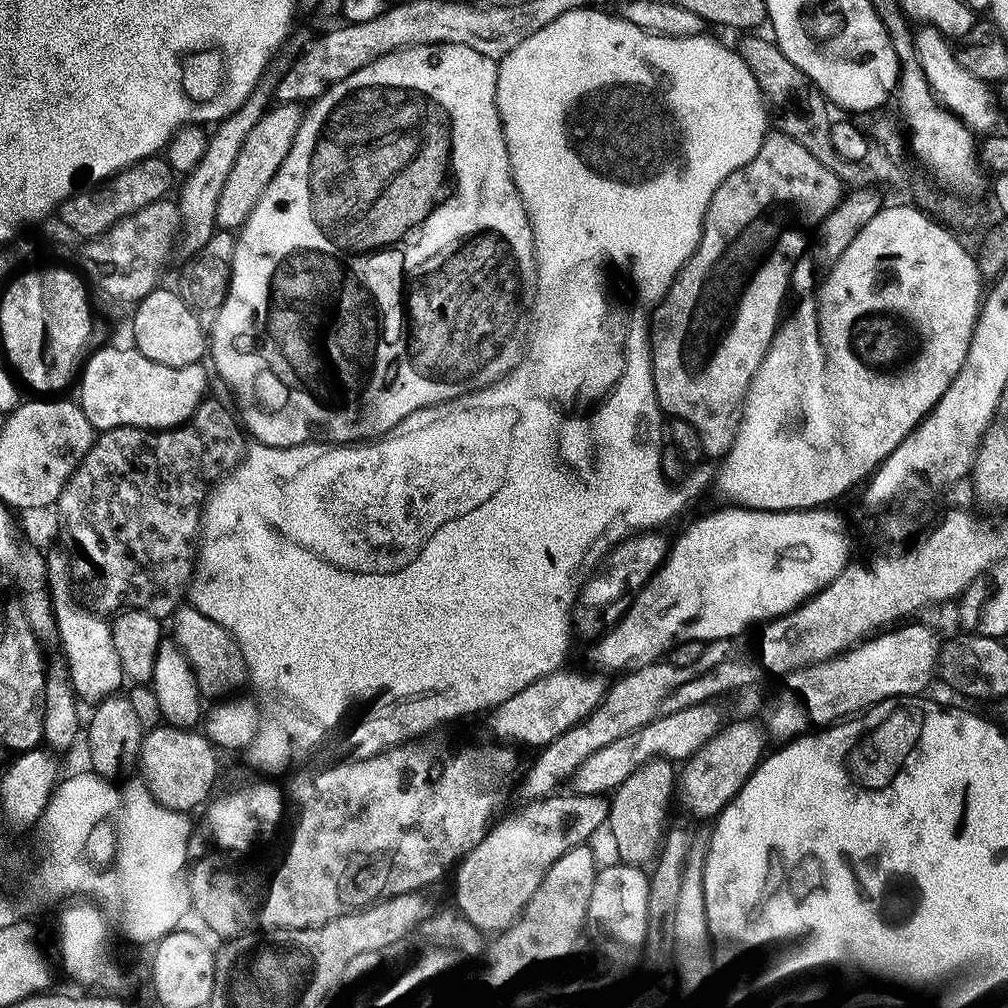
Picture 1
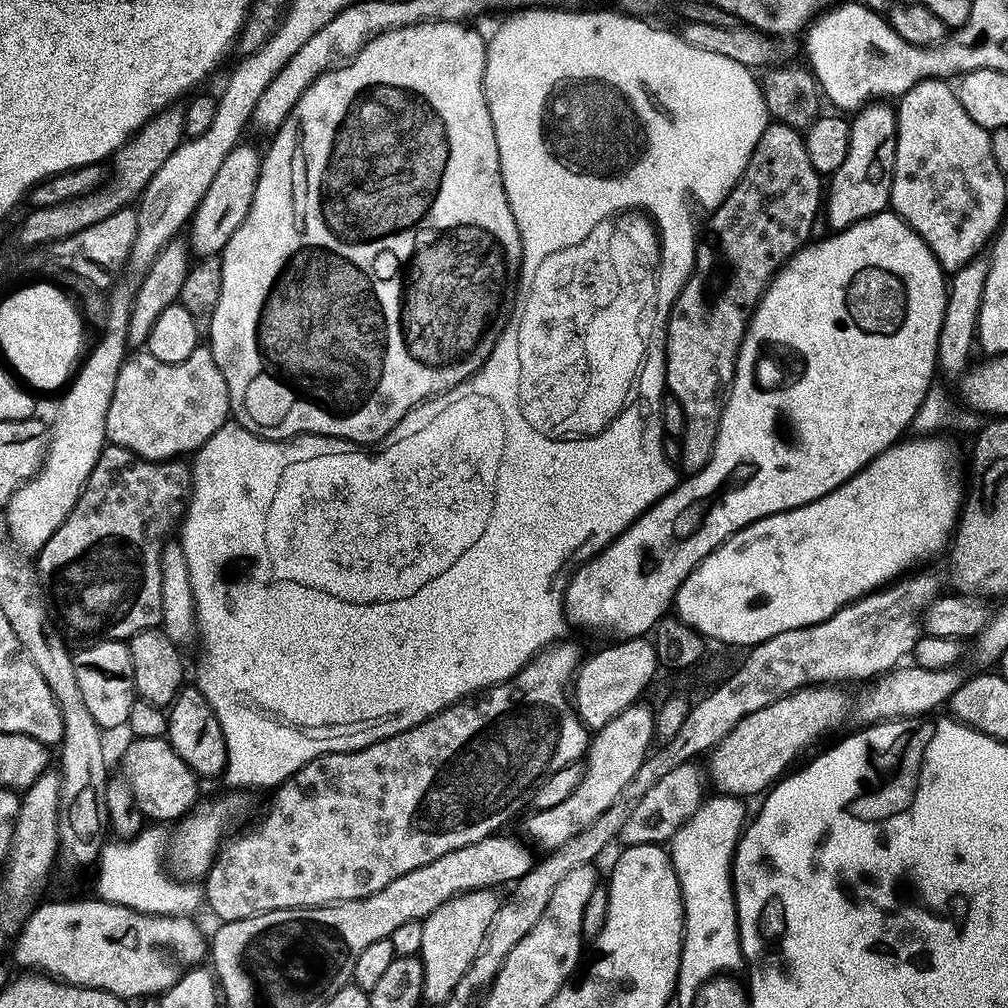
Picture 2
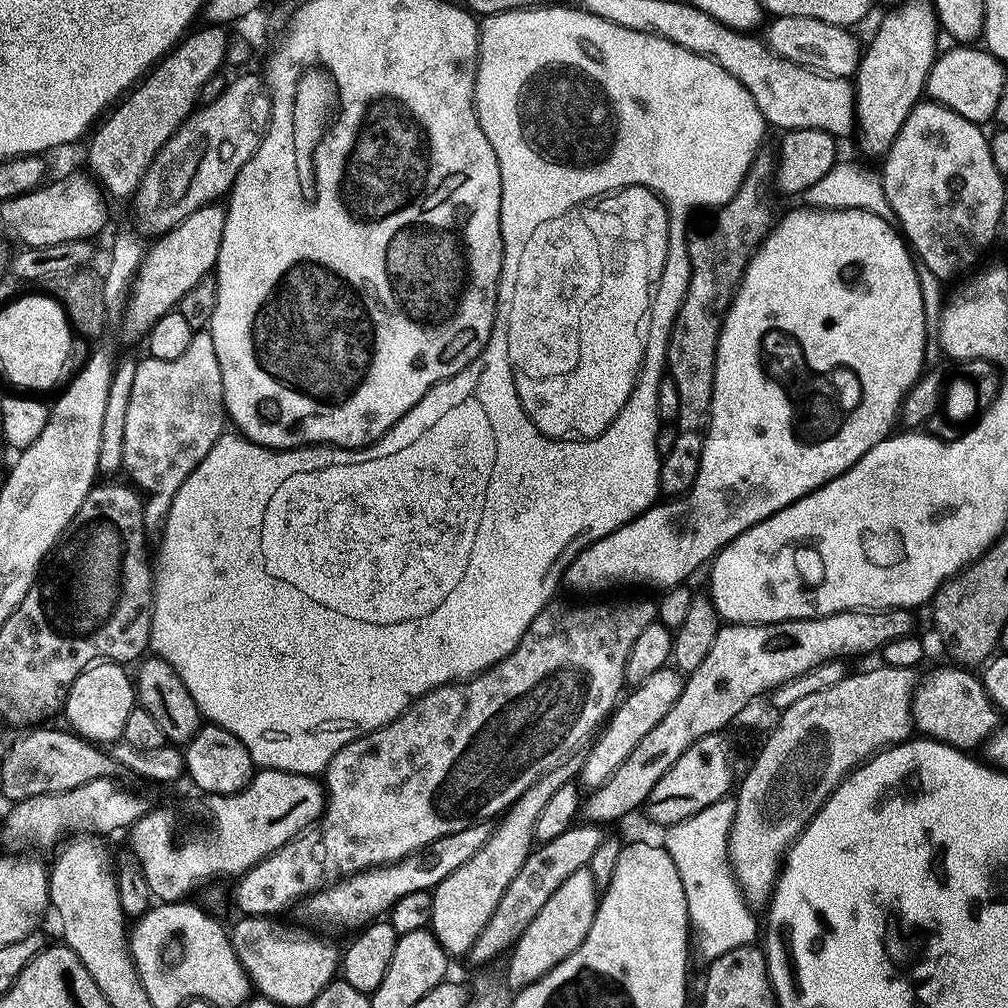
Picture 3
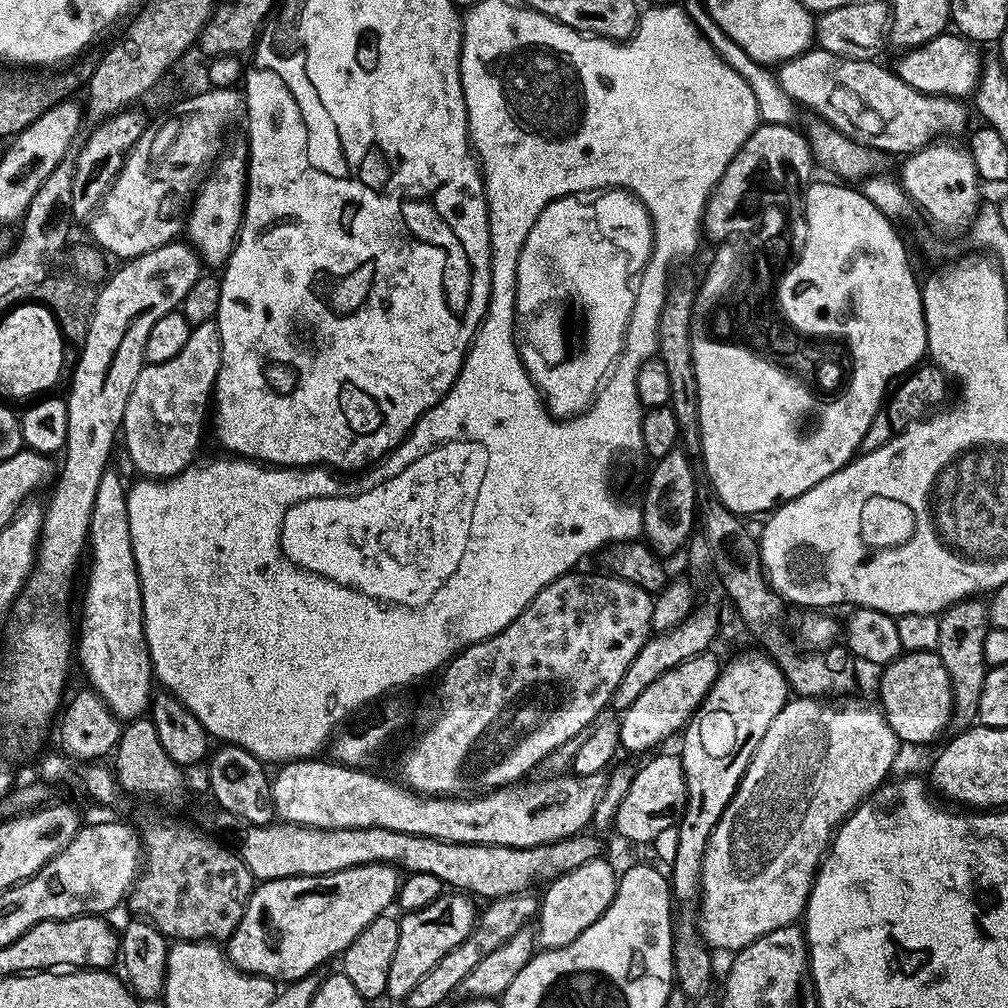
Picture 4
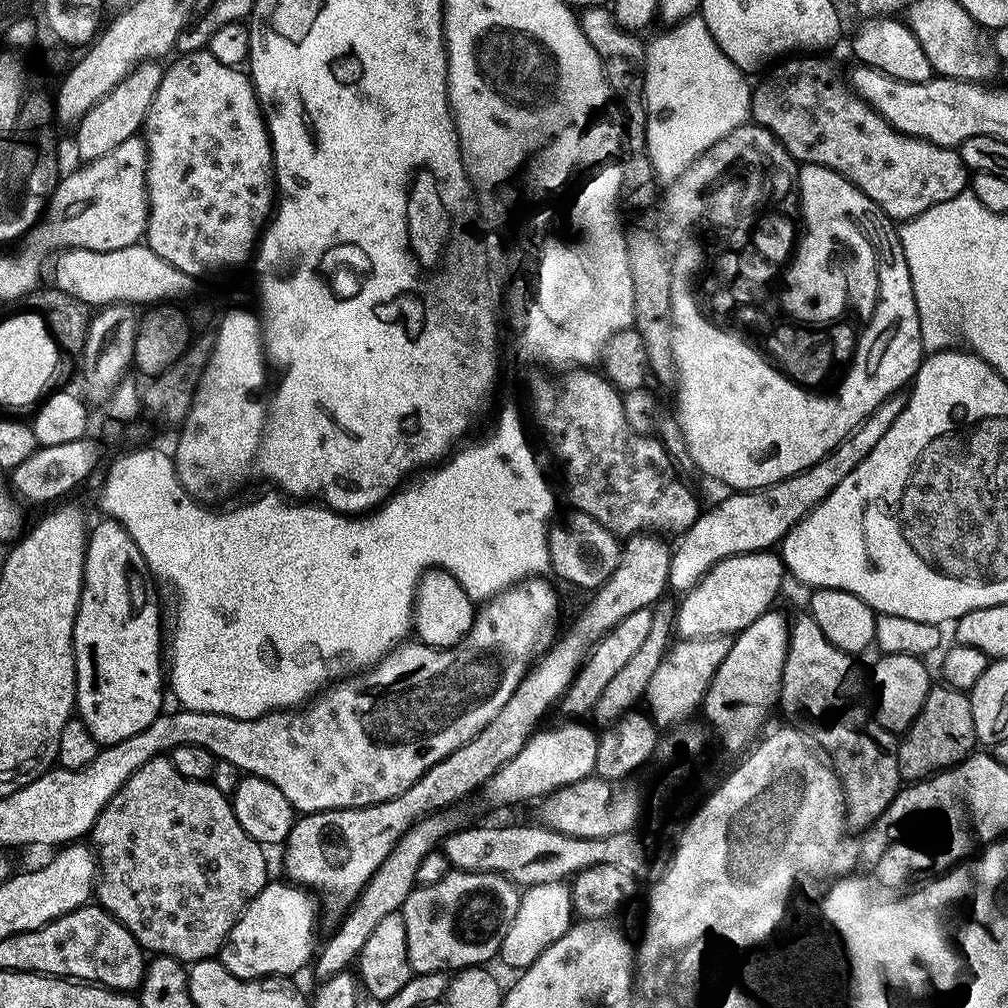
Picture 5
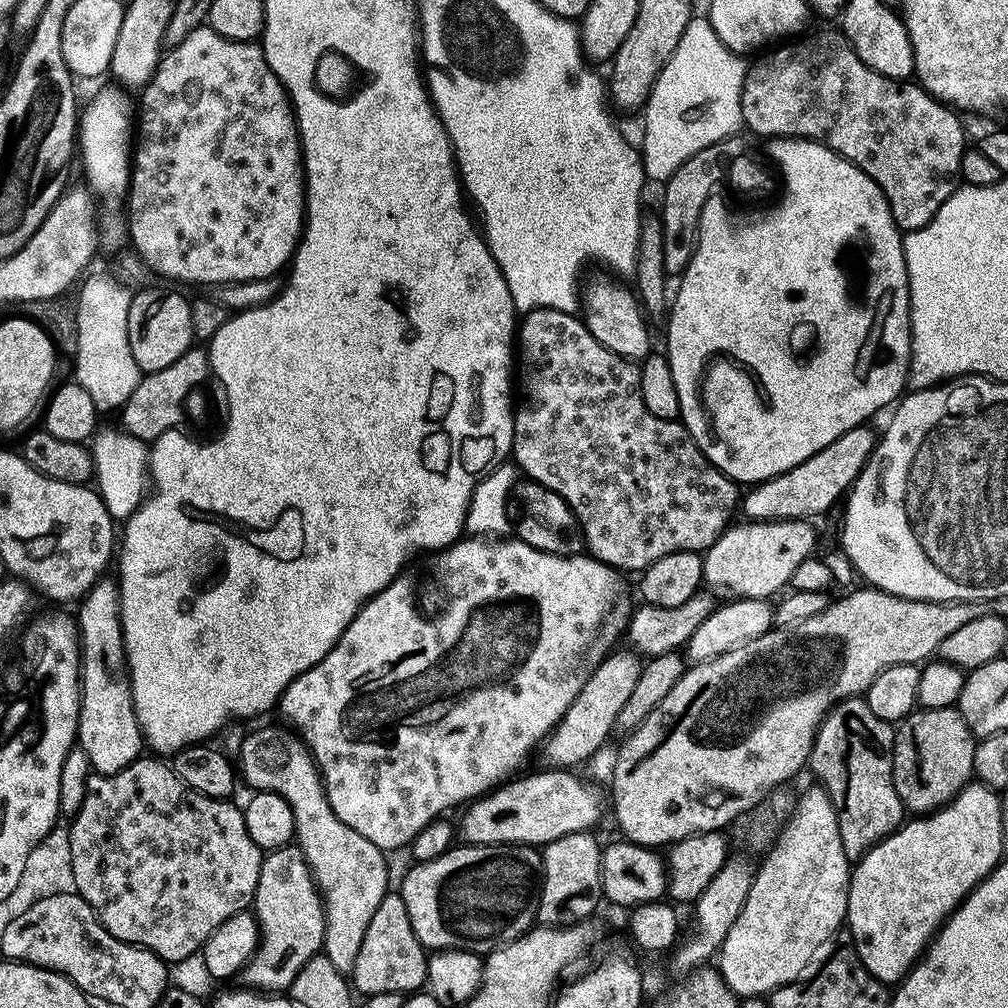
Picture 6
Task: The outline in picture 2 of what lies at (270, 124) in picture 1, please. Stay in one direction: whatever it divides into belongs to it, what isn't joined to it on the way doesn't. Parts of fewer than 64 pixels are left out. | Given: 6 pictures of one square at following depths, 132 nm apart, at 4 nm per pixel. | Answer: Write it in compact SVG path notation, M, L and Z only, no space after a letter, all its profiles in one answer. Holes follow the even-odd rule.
M241 142L230 150L230 154L226 154L226 162L222 162L222 166L218 166L218 174L214 174L214 182L210 182L210 190L206 190L206 194L202 194L202 202L198 202L186 228L186 234L188 232L186 243L197 257L223 253L234 230L238 230L242 226L246 214L250 214L261 159L259 151L256 153L247 142Z

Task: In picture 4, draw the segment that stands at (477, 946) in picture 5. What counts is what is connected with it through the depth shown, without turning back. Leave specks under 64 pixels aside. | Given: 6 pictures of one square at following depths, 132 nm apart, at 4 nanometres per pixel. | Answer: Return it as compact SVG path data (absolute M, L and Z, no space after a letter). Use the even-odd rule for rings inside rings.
M445 894L430 902L430 906L422 906L422 910L405 912L399 917L398 946L394 949L394 962L390 962L390 979L386 981L387 999L405 1000L410 990L414 990L418 978L422 978L422 974L428 973L448 953L449 945L462 942L472 933L478 919L478 908L471 902L464 894ZM440 936L445 936L449 945L440 944Z

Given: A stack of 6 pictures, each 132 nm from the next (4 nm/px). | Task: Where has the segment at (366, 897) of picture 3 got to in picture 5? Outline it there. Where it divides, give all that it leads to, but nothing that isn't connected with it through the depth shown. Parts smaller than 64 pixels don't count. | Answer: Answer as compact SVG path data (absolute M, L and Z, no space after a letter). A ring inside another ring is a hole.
M272 880L264 885L263 890L244 908L220 948L220 964L240 980L291 976L313 959L316 950L315 897L299 885L282 882Z

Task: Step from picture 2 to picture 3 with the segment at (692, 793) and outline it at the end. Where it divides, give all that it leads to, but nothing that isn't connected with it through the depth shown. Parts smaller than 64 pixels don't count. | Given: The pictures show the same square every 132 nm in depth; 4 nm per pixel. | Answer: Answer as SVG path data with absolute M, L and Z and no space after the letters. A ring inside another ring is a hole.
M591 822L581 825L581 828L567 828L565 832L558 834L558 838L533 847L526 862L522 862L522 870L518 870L514 882L506 886L506 894L502 894L502 902L498 902L494 914L490 914L490 922L486 922L482 934L474 938L474 946L470 946L466 957L467 963L488 964L500 955L503 957L524 933L526 926L534 922L542 906L550 902L550 894L554 894L554 890L558 890L558 886L562 886L562 882L570 878L570 874L587 868L590 858L594 858L594 850L598 850L598 846L605 840L606 832L603 827Z

